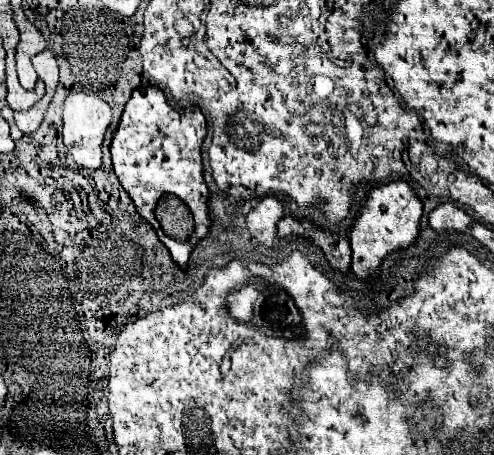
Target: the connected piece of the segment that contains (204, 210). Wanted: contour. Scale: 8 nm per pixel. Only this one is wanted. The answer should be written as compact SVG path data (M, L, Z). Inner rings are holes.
M140 86L132 92L130 100L126 102L124 114L120 118L118 128L112 134L112 144L110 144L112 166L120 184L134 200L142 218L154 224L160 240L166 244L172 258L182 268L186 268L190 252L192 252L192 244L190 244L192 236L194 240L200 240L208 234L208 228L210 228L210 216L208 216L210 192L202 176L202 152L200 152L204 136L206 136L206 118L198 106L190 106L178 112L170 108L160 88ZM164 194L176 194L192 210L194 232L184 242L164 236L162 228L152 218L154 208Z

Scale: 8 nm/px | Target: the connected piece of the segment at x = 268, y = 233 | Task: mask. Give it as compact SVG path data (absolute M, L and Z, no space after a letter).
M264 196L246 216L246 226L256 240L272 246L276 238L276 224L284 216L284 208L276 196Z

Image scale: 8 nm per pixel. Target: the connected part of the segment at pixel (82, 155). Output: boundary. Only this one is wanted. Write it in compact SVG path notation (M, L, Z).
M70 92L64 100L62 116L64 116L64 144L70 150L74 162L78 166L90 168L90 170L100 168L100 164L102 164L102 140L104 140L106 128L108 128L110 118L112 118L110 106L94 94Z

